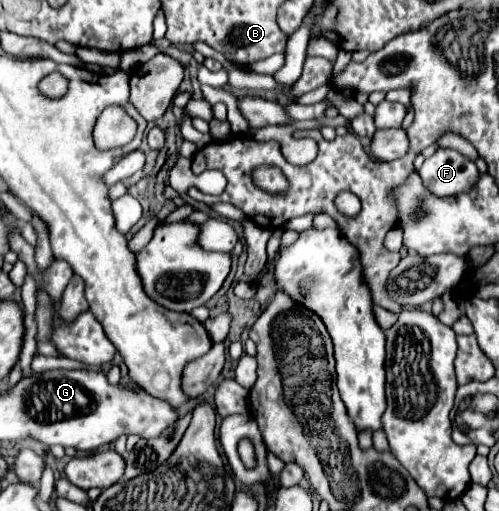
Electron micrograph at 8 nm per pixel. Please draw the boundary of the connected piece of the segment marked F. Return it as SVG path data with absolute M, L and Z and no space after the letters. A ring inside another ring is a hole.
M439 147L433 157L425 159L419 175L435 195L449 197L469 191L477 183L479 171L475 163L459 151Z

